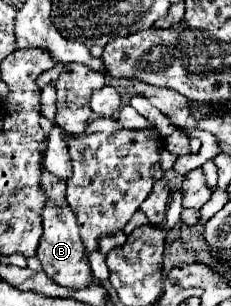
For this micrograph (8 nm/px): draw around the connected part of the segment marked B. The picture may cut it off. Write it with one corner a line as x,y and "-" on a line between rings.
44,170
42,172
42,188
48,196
48,204
42,212
44,234
40,238
40,246
38,246
36,256
42,262
42,268
52,282
56,282
58,286
64,286
64,288
80,290
82,286
92,284
94,276
92,276
90,262
88,262
88,256
84,252
84,246
82,246
82,240
80,240
80,234
78,234
76,216
66,202
66,182
50,176
50,172

